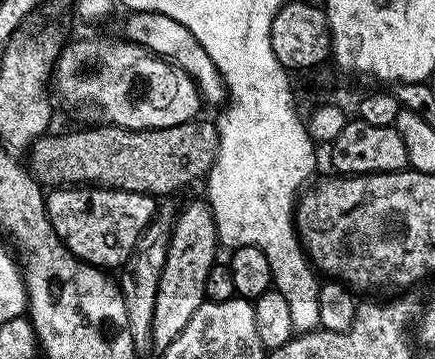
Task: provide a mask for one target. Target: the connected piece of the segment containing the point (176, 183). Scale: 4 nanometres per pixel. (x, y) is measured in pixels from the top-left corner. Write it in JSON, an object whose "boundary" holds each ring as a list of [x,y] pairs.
{"boundary":[[[195,119],[193,121],[185,121],[184,123],[176,123],[176,127],[164,127],[163,129],[125,129],[119,125],[109,123],[98,123],[95,129],[78,129],[75,133],[54,133],[47,132],[44,137],[37,137],[34,144],[28,150],[28,168],[38,182],[46,187],[63,187],[63,186],[83,186],[85,183],[97,183],[99,186],[106,186],[107,189],[123,189],[126,192],[140,192],[151,194],[155,198],[162,199],[165,193],[174,193],[177,189],[182,189],[185,185],[190,185],[193,181],[201,182],[209,173],[212,163],[218,158],[218,127],[213,120],[202,121],[203,119]]]}

